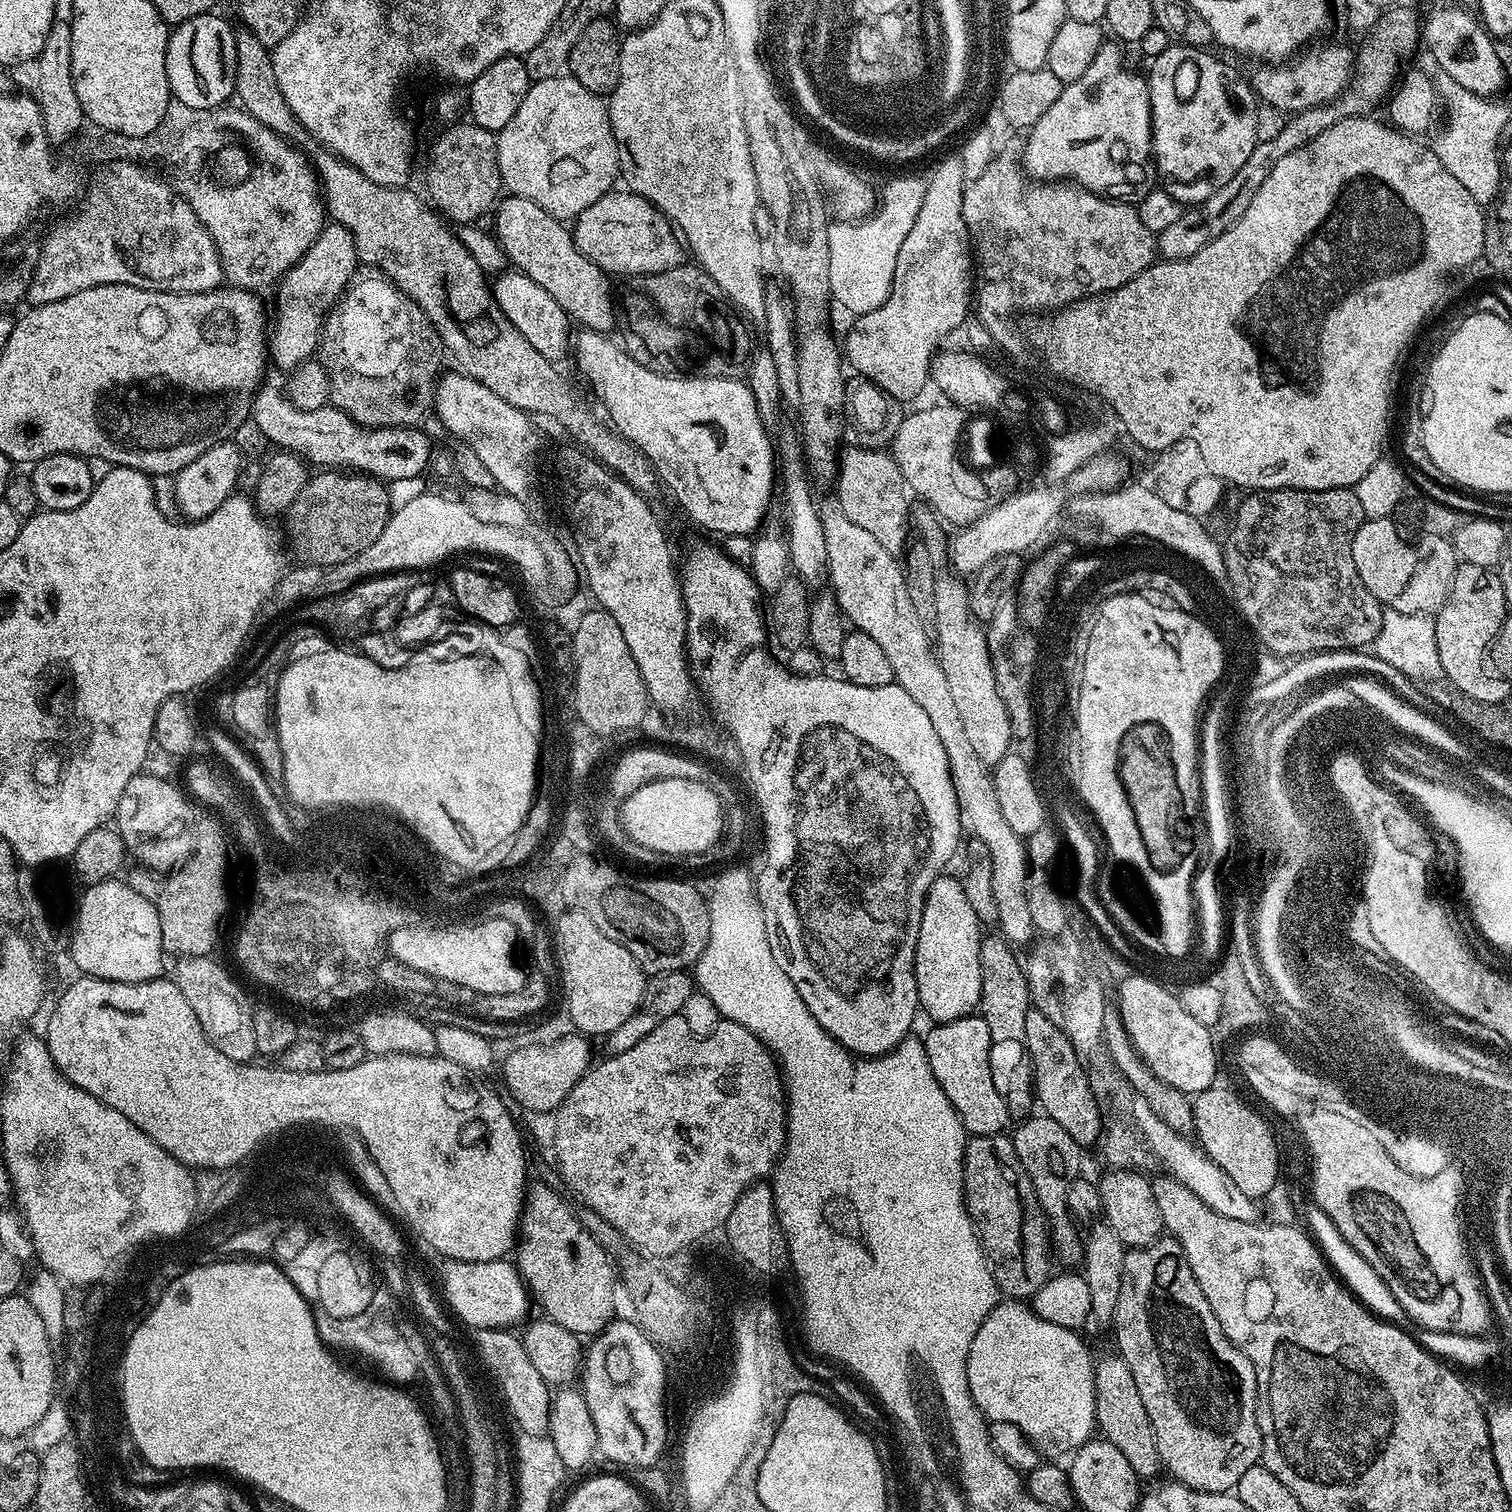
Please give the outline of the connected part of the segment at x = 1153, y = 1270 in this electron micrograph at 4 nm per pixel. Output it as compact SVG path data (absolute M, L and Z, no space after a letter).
M1157 1238L1145 1248L1126 1252L1115 1326L1115 1349L1134 1376L1156 1436L1161 1465L1169 1468L1179 1483L1197 1488L1199 1492L1231 1493L1242 1474L1257 1467L1261 1459L1262 1434L1256 1421L1256 1375L1250 1358L1226 1338L1178 1241Z

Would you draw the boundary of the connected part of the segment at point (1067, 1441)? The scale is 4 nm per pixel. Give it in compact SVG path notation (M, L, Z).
M1000 1302L993 1308L992 1313L978 1326L978 1334L974 1334L974 1342L970 1342L970 1354L966 1358L966 1382L970 1386L970 1394L978 1406L978 1410L989 1421L1010 1422L1040 1449L1041 1453L1048 1458L1060 1458L1063 1452L1067 1454L1075 1453L1076 1449L1081 1448L1083 1444L1093 1439L1097 1431L1096 1422L1096 1392L1095 1392L1095 1374L1094 1357L1088 1353L1088 1348L1079 1340L1080 1337L1075 1331L1066 1329L1062 1324L1055 1324L1052 1321L1044 1321L1036 1312L1024 1302Z

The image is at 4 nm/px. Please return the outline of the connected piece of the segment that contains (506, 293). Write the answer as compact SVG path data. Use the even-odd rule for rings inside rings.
M515 270L497 275L491 289L496 305L502 310L502 314L506 314L508 321L520 331L522 338L526 338L526 342L530 342L530 346L534 346L538 354L542 354L550 361L560 362L564 351L567 348L569 351L570 348L570 317L564 308L558 306L558 302L554 302L554 298L550 298L550 294L542 290L542 286L538 286L533 280Z

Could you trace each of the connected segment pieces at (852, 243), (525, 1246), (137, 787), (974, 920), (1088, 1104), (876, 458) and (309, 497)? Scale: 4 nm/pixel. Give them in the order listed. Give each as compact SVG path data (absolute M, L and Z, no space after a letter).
M900 176L892 180L878 196L875 211L863 220L855 222L832 222L828 224L828 245L830 246L830 286L831 299L841 304L845 313L866 315L868 311L878 310L892 294L892 280L895 278L895 263L898 252L907 234L913 229L922 206L925 181L915 180L912 176Z
M543 1182L527 1185L514 1263L531 1299L540 1303L544 1311L541 1313L576 1336L587 1338L603 1333L617 1315L616 1292L612 1289L614 1264L604 1248L580 1225L573 1205L568 1202Z
M141 774L126 782L126 790L122 790L122 798L118 798L114 824L127 837L127 851L131 855L133 852L141 865L150 866L157 874L168 874L192 855L198 827L196 812L188 805L189 797L161 776Z
M948 875L937 876L926 894L916 943L916 989L920 1008L928 1011L936 1022L973 1015L980 1006L984 977L980 964L982 923L970 906L965 885Z
M1035 1006L1029 1007L1026 1014L1026 1038L1024 1045L1028 1048L1028 1056L1032 1060L1034 1069L1034 1096L1042 1107L1043 1115L1054 1118L1054 1122L1058 1122L1058 1126L1062 1126L1062 1130L1066 1130L1066 1134L1070 1134L1070 1138L1078 1146L1084 1144L1092 1144L1101 1139L1102 1129L1105 1127L1105 1117L1100 1117L1100 1104L1096 1092L1092 1089L1089 1069L1083 1060L1077 1054L1070 1038L1058 1030L1058 1026L1054 1026L1054 1022L1050 1022L1050 1018L1046 1018L1046 1014L1042 1014L1042 1010L1038 1010Z
M859 447L852 448L849 452L847 449L839 457L834 495L851 522L862 526L867 533L874 534L879 545L886 550L895 554L903 553L909 543L908 532L910 533L909 486L902 478L902 470L898 470L894 458L887 451Z
M320 470L309 479L290 509L292 544L309 565L344 564L382 534L390 515L388 488L370 475Z

